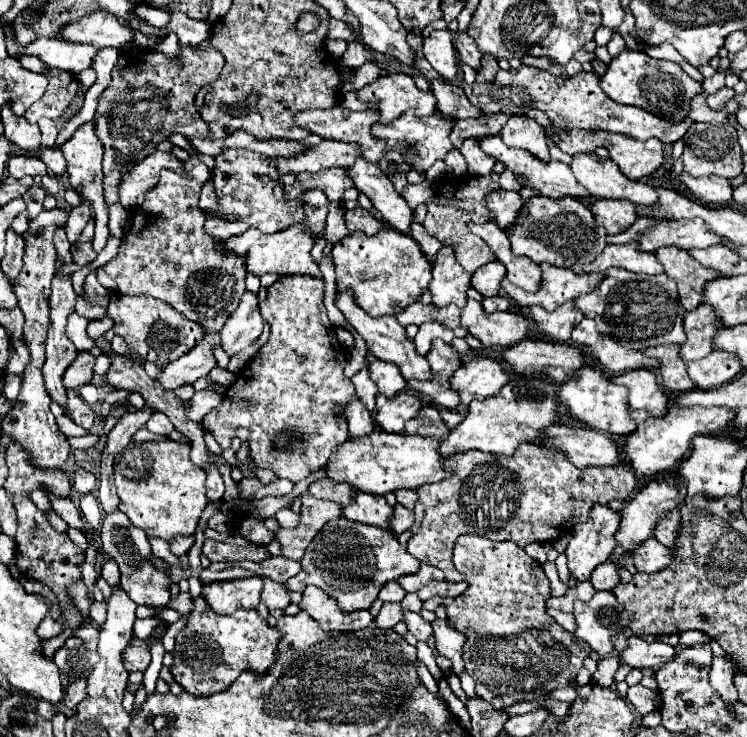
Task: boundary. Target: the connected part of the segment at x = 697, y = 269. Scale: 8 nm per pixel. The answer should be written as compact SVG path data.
M660 247L656 251L656 259L662 263L664 273L676 281L680 303L686 311L692 311L702 303L704 281L720 277L720 273L704 269L688 255L688 251L678 247Z

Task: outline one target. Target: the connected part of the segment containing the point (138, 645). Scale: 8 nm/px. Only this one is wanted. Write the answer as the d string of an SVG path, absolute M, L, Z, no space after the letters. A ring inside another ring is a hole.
M132 637L128 647L124 649L124 665L128 671L146 671L150 663L150 647L146 645L146 639Z

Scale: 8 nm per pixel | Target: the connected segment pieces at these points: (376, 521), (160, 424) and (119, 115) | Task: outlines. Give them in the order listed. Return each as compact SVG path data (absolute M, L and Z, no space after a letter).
M356 491L356 501L348 507L344 507L344 517L356 523L364 523L364 525L372 525L372 527L380 527L390 531L390 519L394 517L394 509L386 503L384 497L376 497L376 495L368 495L368 493L360 493Z
M154 413L154 415L150 417L150 421L146 423L146 429L148 429L150 433L154 433L154 435L168 437L170 431L174 429L174 425L172 425L172 421L168 419L168 415L164 415L164 413Z
M204 41L198 47L182 49L182 57L178 61L168 61L160 53L136 49L128 49L120 55L112 71L112 83L98 99L94 117L96 133L104 145L104 191L108 207L120 203L120 173L154 153L160 137L170 137L174 133L172 121L184 123L180 125L180 133L184 135L210 137L210 127L200 117L194 105L194 97L202 85L218 79L222 67L224 57L220 57L210 41Z

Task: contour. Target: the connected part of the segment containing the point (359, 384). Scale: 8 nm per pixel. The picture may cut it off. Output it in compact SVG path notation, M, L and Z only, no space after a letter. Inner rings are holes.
M368 361L362 365L362 369L352 377L352 383L356 387L356 395L358 399L368 407L368 411L374 409L374 401L378 395L378 389L374 385L374 381L368 377Z

